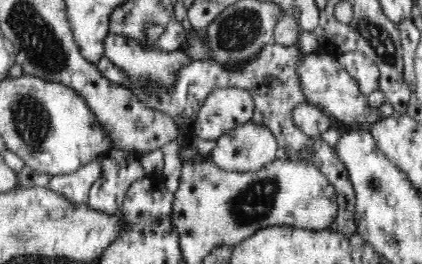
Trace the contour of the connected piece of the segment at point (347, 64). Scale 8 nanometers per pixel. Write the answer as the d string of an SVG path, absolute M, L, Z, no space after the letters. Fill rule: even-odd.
M348 51L337 55L336 59L359 84L362 94L368 96L374 90L379 90L379 68L362 51Z

